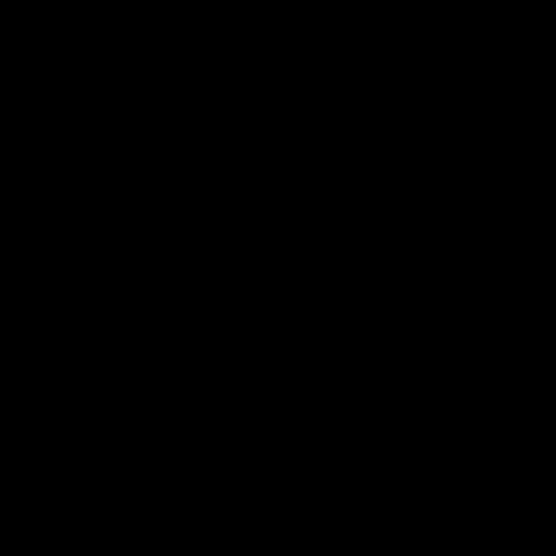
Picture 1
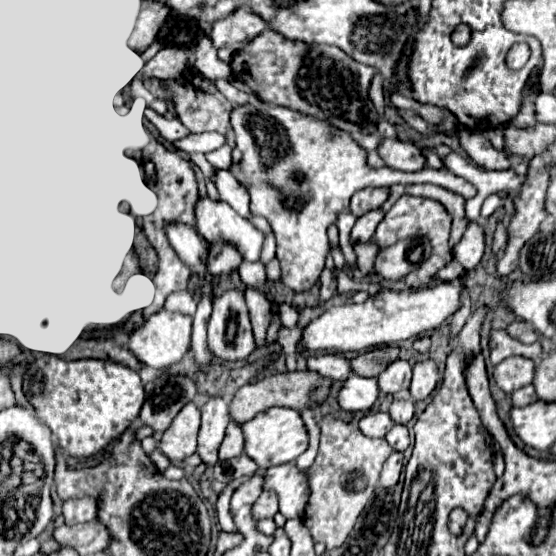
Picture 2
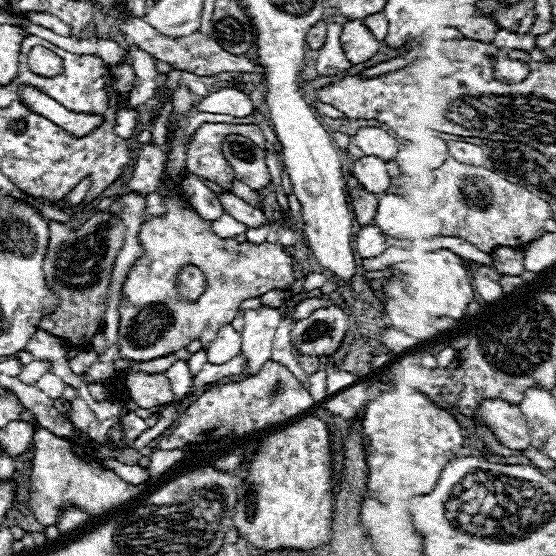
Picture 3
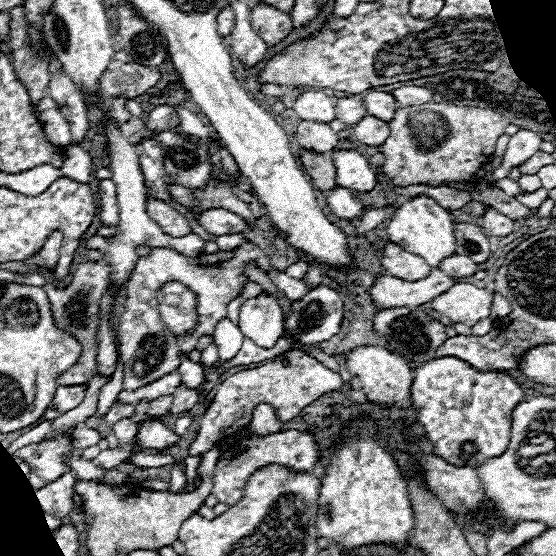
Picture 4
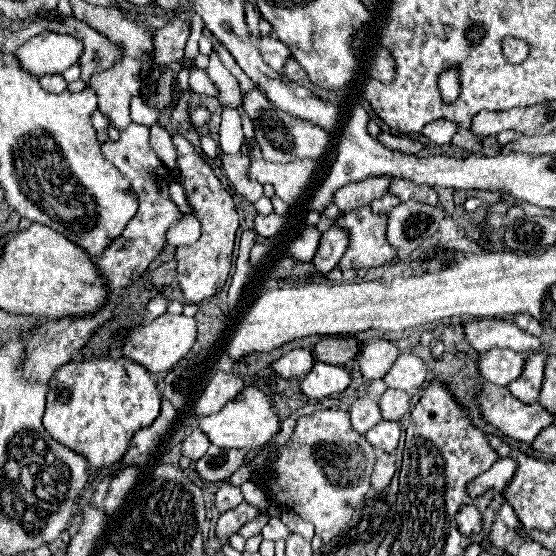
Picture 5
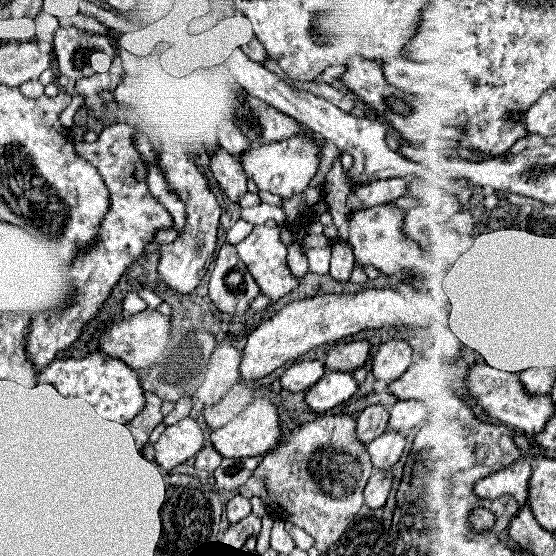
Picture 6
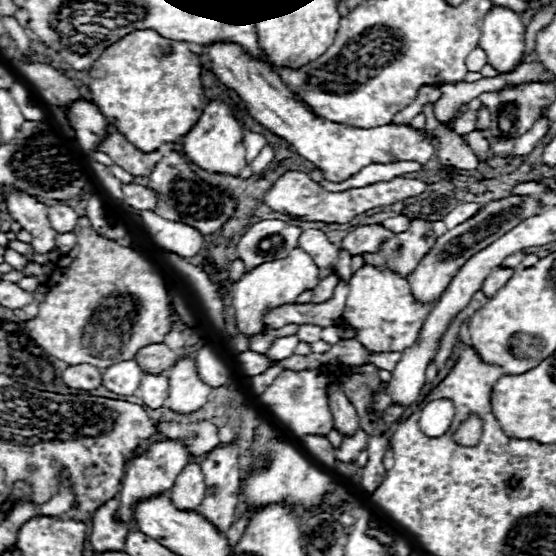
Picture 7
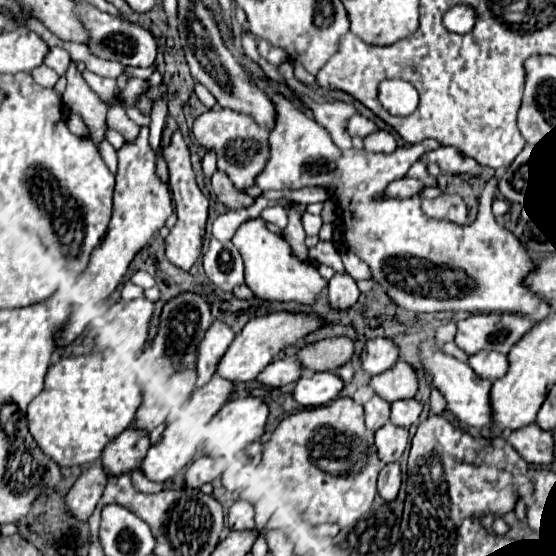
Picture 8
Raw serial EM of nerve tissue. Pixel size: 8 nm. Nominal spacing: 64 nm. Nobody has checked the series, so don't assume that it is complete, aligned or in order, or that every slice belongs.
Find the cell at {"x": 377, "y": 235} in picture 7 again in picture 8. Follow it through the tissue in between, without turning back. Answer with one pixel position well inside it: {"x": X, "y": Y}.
{"x": 225, "y": 190}

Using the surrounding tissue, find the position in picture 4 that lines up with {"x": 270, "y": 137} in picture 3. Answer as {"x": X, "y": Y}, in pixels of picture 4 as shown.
{"x": 211, "y": 136}

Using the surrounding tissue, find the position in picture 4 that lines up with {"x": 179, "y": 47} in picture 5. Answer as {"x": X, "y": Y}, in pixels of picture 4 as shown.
{"x": 103, "y": 471}

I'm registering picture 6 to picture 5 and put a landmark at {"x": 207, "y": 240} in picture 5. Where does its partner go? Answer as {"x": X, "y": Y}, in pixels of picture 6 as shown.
{"x": 186, "y": 233}

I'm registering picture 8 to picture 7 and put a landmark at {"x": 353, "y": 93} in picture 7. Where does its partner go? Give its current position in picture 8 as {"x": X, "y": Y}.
{"x": 82, "y": 199}

